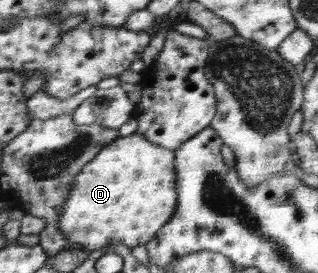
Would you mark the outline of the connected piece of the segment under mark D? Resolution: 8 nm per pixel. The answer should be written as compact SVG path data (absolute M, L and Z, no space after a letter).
M140 134L120 137L106 145L78 172L62 206L57 228L69 244L96 250L112 244L130 247L156 239L177 210L176 153Z

